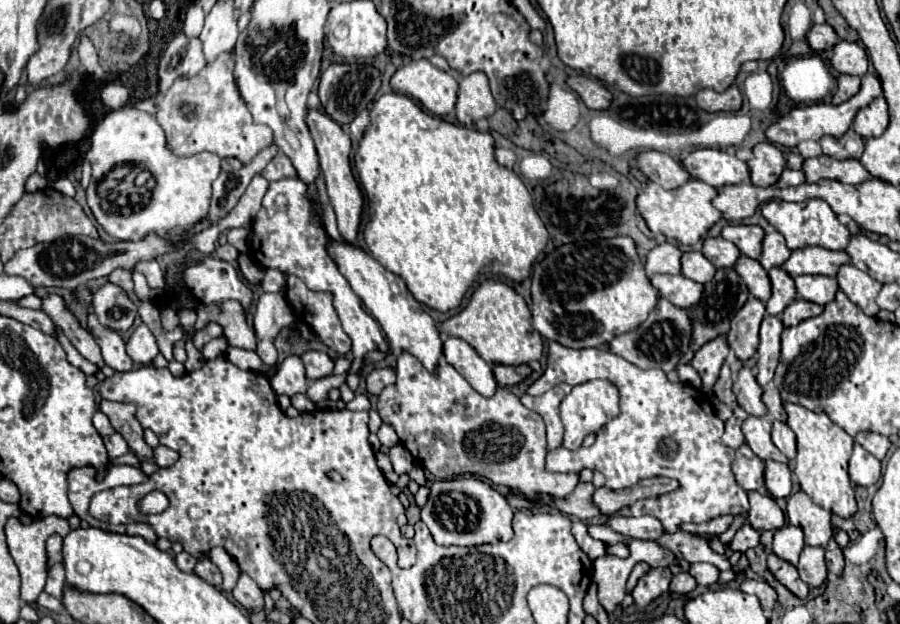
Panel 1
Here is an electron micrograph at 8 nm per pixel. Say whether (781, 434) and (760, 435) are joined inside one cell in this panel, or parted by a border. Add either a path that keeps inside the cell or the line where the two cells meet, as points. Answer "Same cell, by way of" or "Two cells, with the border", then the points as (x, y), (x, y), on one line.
Two cells, with the border (772, 420), (772, 442), (774, 442), (776, 448), (778, 448), (778, 450), (780, 450), (782, 454), (786, 455), (786, 458), (788, 458), (789, 461)

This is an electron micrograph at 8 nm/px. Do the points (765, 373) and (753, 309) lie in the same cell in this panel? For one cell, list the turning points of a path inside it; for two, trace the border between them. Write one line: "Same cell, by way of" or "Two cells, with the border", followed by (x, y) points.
Two cells, with the border (756, 356), (757, 349), (759, 346), (760, 326), (766, 313)

